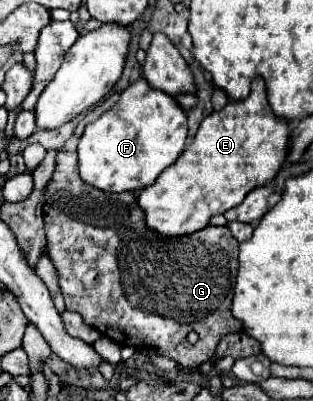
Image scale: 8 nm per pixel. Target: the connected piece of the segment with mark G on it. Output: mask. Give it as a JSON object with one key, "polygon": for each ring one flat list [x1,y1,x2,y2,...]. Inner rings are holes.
{"polygon":[[66,147,56,153,56,169,44,187,44,199,48,257,54,261,66,311,80,313,86,325,118,345,154,347,186,369,200,367,200,363,214,357,214,349,226,333,242,329,230,311,234,297,232,285,238,273,238,241,230,235,228,227,210,225,178,239,162,237,146,229,144,213,138,209,134,193,104,193,86,185,78,175,76,151,68,151],[188,331,198,333,196,345,186,341]]}

